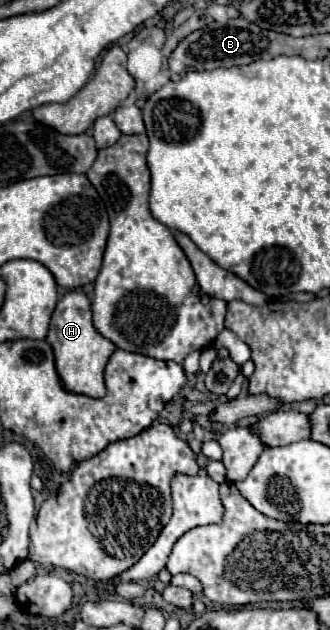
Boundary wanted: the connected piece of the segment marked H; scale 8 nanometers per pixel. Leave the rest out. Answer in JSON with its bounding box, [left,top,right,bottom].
[46,292,116,398]

